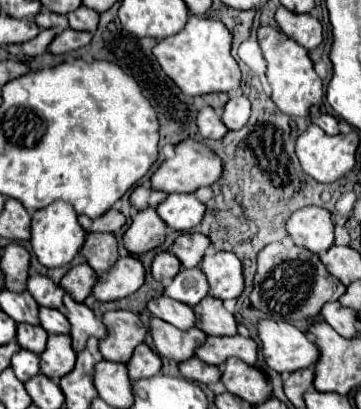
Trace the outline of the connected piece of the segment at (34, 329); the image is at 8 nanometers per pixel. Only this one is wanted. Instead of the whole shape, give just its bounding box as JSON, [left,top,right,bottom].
[16,324,48,354]

